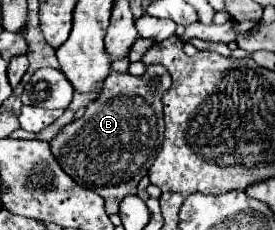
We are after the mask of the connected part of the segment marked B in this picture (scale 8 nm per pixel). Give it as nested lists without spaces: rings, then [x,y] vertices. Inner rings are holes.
[[[112,72],[102,88],[102,94],[86,106],[86,112],[80,120],[70,122],[64,126],[52,140],[52,154],[60,162],[62,170],[66,170],[68,176],[74,178],[80,186],[96,192],[98,196],[104,198],[106,202],[106,212],[108,214],[118,214],[118,204],[124,196],[136,194],[138,182],[148,174],[150,166],[154,164],[162,140],[164,140],[164,112],[162,112],[162,96],[164,96],[164,86],[160,90],[152,92],[148,90],[148,78],[144,76],[132,76],[128,72]]]

